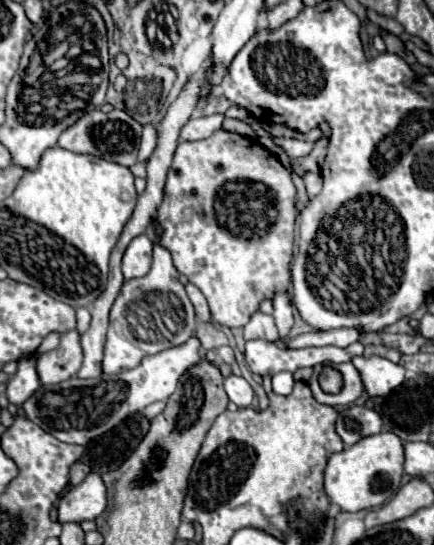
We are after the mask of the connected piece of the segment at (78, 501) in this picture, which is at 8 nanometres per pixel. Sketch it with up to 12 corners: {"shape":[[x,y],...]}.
{"shape":[[91,471],[59,501],[59,521],[95,519],[105,483]]}

